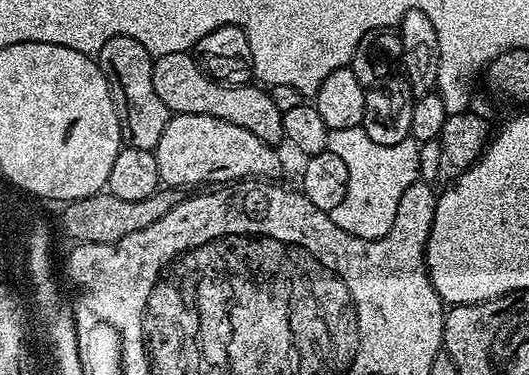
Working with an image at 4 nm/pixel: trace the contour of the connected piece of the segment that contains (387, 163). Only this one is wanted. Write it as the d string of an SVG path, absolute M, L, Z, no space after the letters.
M363 126L330 131L327 150L344 161L349 173L345 198L330 212L340 229L356 237L378 240L394 226L399 201L409 186L418 181L421 168L420 145L411 137L396 146L382 146L368 137Z

